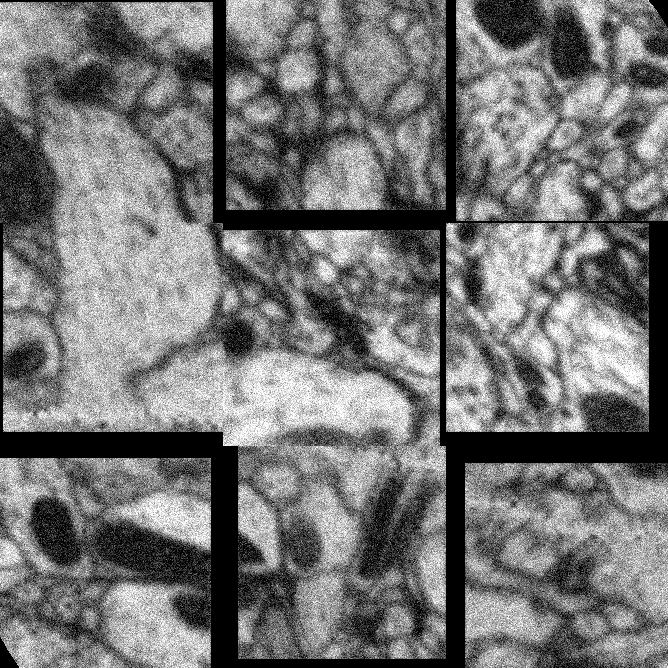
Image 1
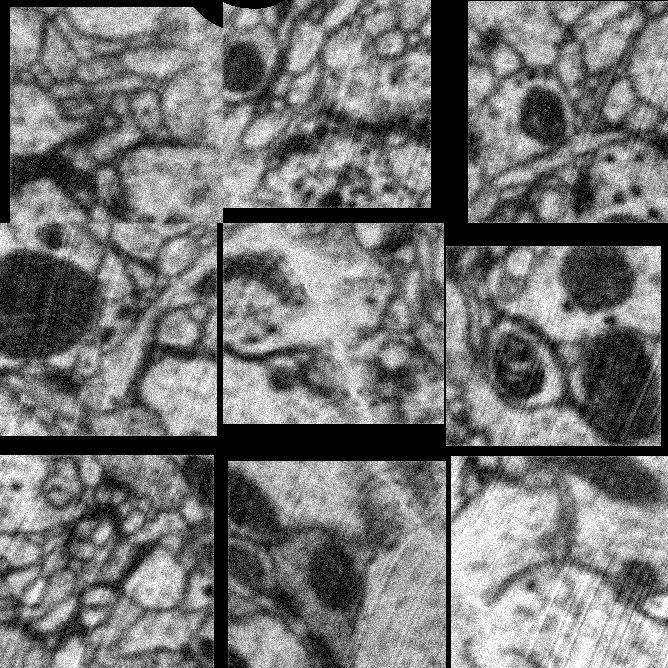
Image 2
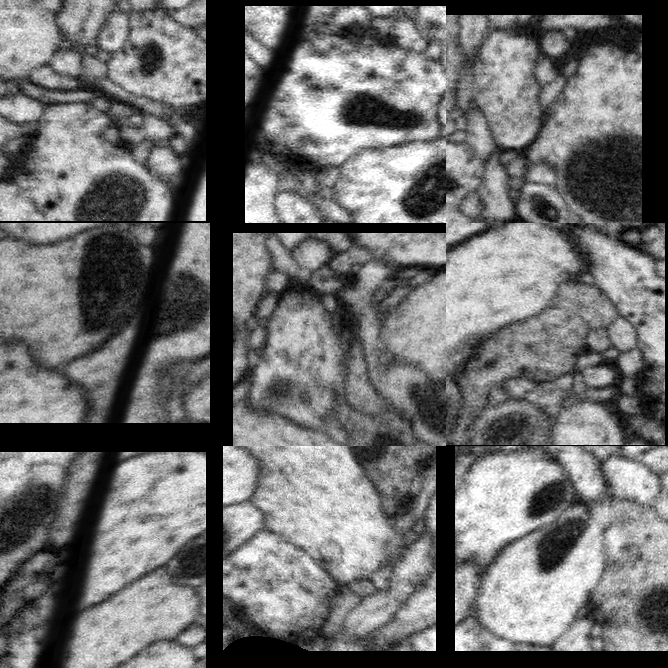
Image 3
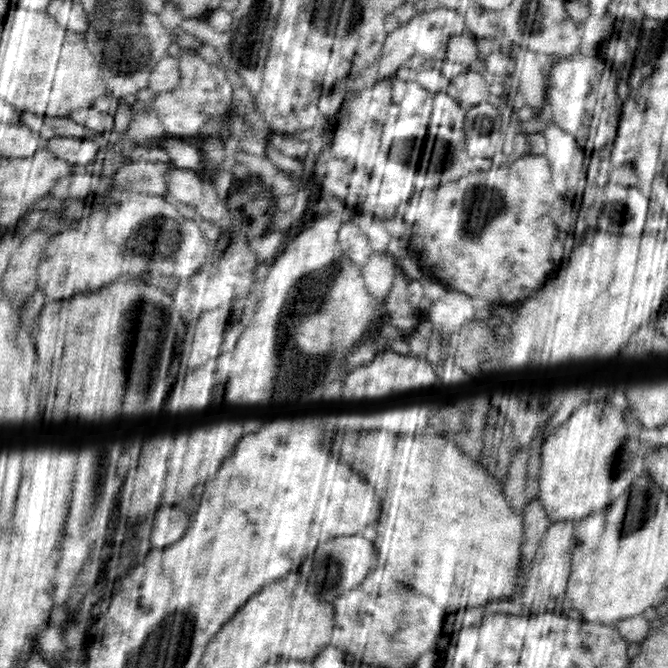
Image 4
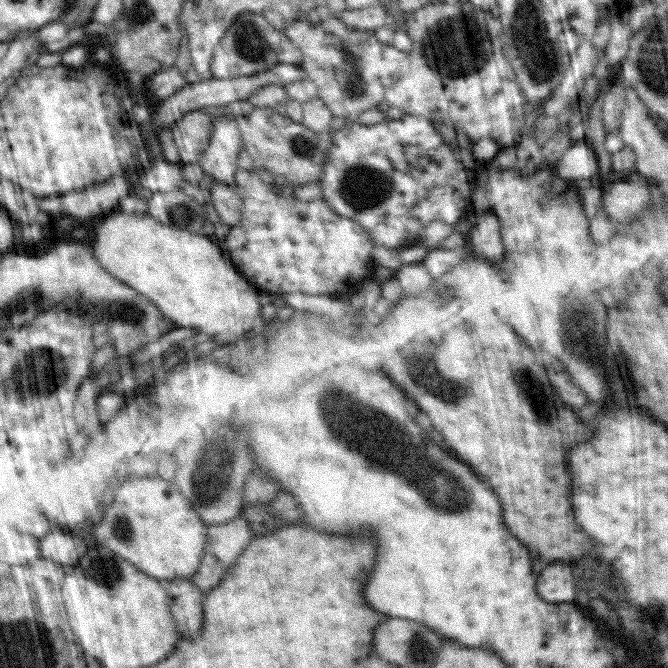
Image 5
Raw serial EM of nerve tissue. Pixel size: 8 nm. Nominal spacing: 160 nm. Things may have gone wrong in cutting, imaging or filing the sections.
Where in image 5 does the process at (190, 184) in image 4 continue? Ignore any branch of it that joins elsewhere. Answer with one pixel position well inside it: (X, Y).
(625, 201)

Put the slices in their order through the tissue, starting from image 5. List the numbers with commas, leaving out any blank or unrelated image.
5, 4, 3, 2, 1

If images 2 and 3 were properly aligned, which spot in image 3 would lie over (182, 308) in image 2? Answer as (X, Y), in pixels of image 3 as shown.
(474, 198)

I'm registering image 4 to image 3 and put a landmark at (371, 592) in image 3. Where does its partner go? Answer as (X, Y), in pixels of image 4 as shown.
(479, 603)

